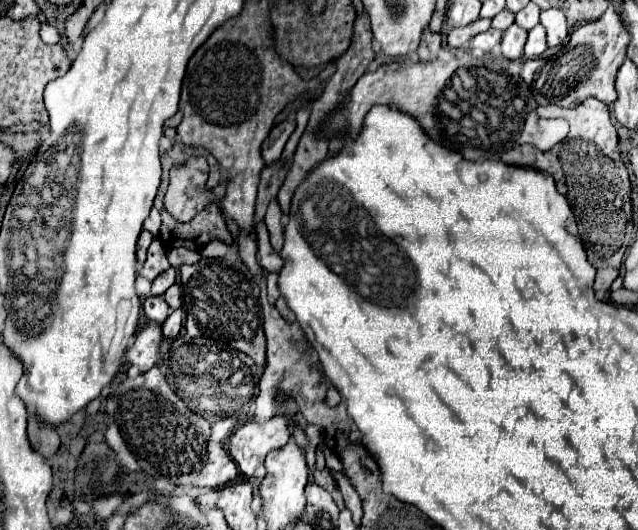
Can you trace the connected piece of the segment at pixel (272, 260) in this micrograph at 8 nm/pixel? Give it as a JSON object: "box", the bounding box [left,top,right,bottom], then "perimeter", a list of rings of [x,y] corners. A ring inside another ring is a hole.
{"box":[255,220,284,273],"perimeter":[[[264,220],[256,224],[255,231],[257,234],[258,256],[262,268],[271,273],[279,273],[284,265],[284,260],[271,247]]]}

